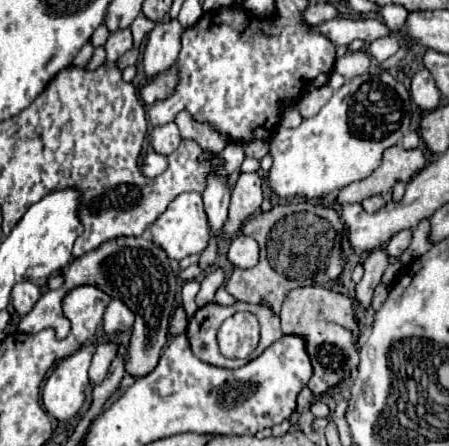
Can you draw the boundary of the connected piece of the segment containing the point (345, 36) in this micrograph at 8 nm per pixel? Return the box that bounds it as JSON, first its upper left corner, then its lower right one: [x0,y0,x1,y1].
[311,16,389,46]

